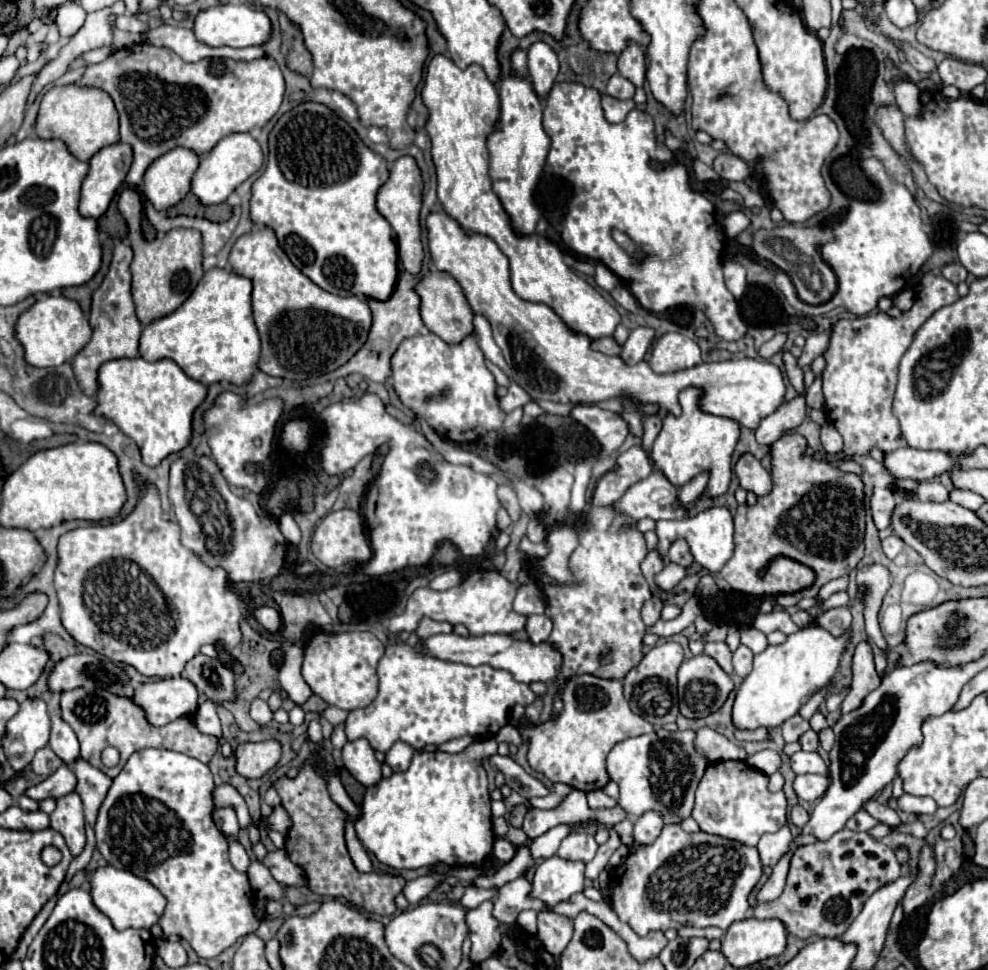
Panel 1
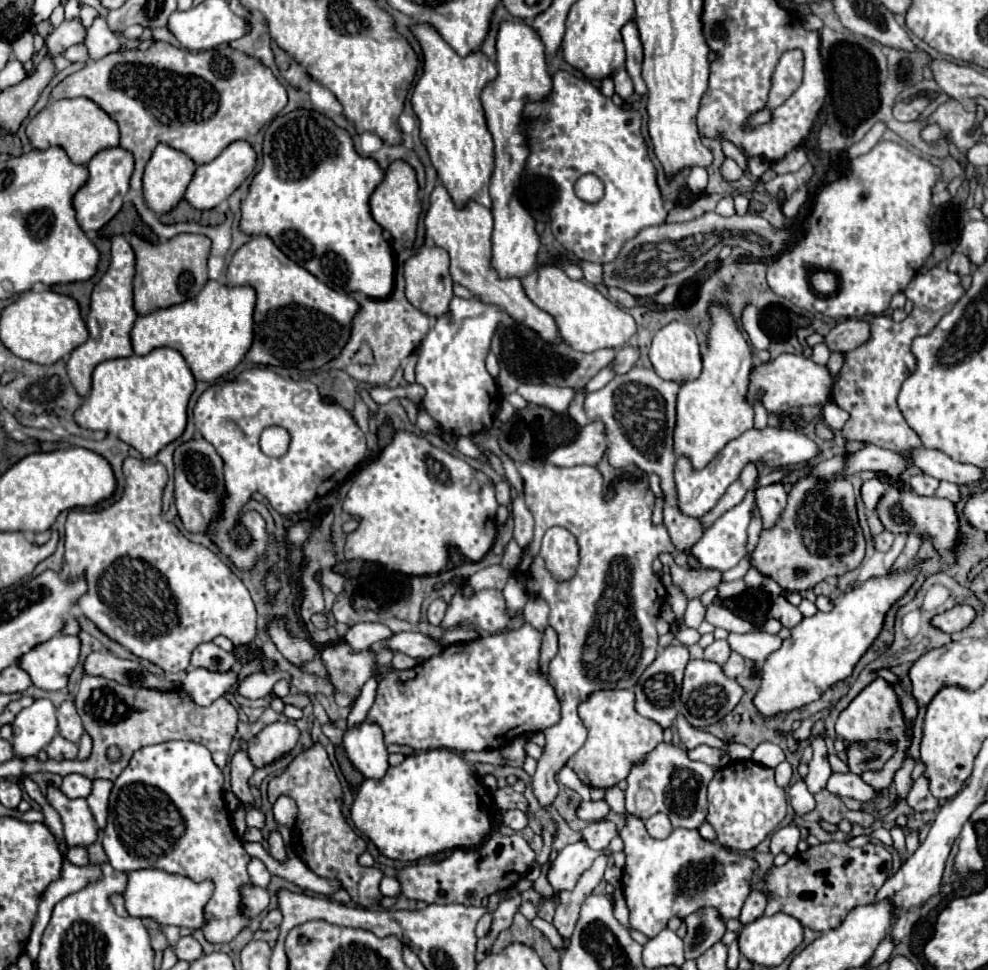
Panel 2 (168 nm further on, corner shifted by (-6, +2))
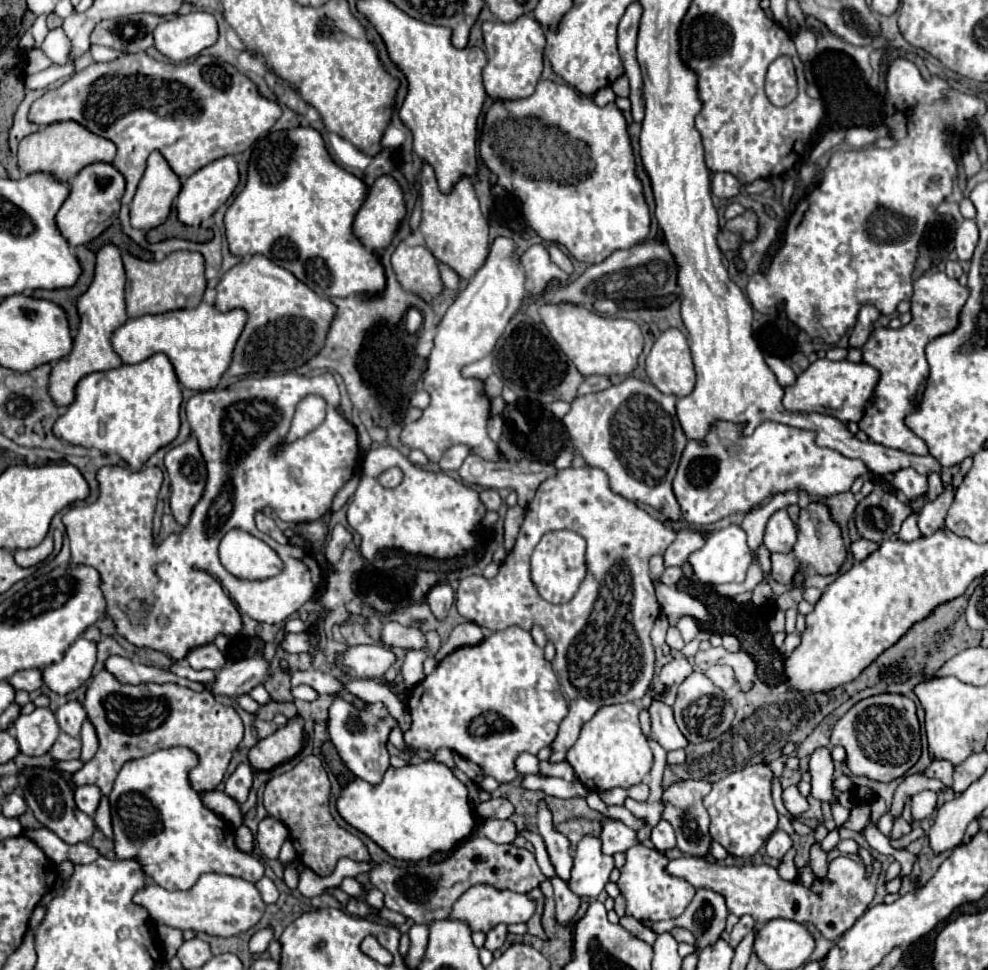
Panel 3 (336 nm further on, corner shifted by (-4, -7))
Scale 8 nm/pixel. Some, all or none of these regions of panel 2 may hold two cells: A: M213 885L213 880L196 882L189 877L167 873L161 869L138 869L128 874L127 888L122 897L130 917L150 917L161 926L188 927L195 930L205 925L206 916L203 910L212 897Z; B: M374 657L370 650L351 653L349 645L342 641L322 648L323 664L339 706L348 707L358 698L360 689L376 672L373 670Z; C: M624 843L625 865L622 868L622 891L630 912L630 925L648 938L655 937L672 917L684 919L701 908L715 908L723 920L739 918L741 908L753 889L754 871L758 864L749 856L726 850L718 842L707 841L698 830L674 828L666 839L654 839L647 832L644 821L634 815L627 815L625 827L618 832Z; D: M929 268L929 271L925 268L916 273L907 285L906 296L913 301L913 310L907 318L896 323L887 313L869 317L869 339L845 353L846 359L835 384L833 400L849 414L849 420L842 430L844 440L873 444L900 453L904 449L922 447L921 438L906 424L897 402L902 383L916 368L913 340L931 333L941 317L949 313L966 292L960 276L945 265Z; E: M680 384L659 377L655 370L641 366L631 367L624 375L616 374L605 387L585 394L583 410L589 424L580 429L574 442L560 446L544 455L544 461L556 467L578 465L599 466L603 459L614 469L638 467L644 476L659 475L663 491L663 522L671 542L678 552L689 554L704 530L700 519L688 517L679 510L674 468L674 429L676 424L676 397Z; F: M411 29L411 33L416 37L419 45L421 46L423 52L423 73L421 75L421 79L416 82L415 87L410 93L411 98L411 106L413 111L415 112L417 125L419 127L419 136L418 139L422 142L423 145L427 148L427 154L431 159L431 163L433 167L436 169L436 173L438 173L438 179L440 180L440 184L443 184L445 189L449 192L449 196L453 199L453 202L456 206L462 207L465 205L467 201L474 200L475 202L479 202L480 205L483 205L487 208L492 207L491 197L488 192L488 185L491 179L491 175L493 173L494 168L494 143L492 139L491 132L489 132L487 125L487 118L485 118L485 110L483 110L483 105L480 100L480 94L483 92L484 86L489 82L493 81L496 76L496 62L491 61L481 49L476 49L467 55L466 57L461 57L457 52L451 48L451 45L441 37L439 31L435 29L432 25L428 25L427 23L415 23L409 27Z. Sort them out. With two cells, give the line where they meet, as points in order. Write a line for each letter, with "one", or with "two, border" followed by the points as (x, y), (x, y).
A: one
B: one
C: one
D: one
E: two, border (590, 422), (598, 420), (604, 427), (607, 440), (605, 458)
F: one

